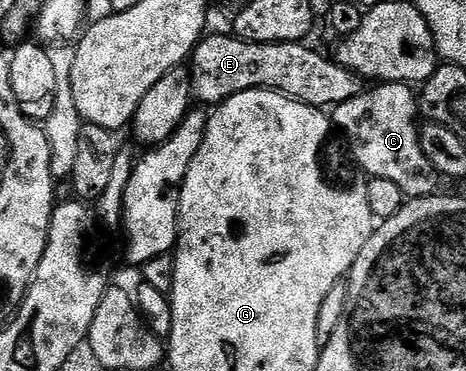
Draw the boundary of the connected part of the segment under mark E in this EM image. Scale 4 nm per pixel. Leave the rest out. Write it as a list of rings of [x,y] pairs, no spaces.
[[[209,32],[207,35],[201,37],[196,48],[192,50],[190,58],[190,72],[192,74],[192,96],[201,106],[204,107],[215,107],[223,103],[226,99],[230,99],[234,95],[238,95],[242,91],[250,91],[251,89],[272,89],[276,93],[284,93],[288,97],[294,98],[295,101],[301,101],[307,105],[313,105],[315,109],[327,110],[329,107],[335,107],[346,103],[346,99],[354,99],[359,93],[362,92],[362,81],[361,78],[357,77],[354,71],[350,71],[346,67],[342,67],[337,63],[331,56],[323,57],[316,49],[311,49],[311,44],[301,43],[295,41],[294,43],[250,43],[244,41],[241,37],[235,35],[229,35],[227,32],[224,33],[212,33]]]

